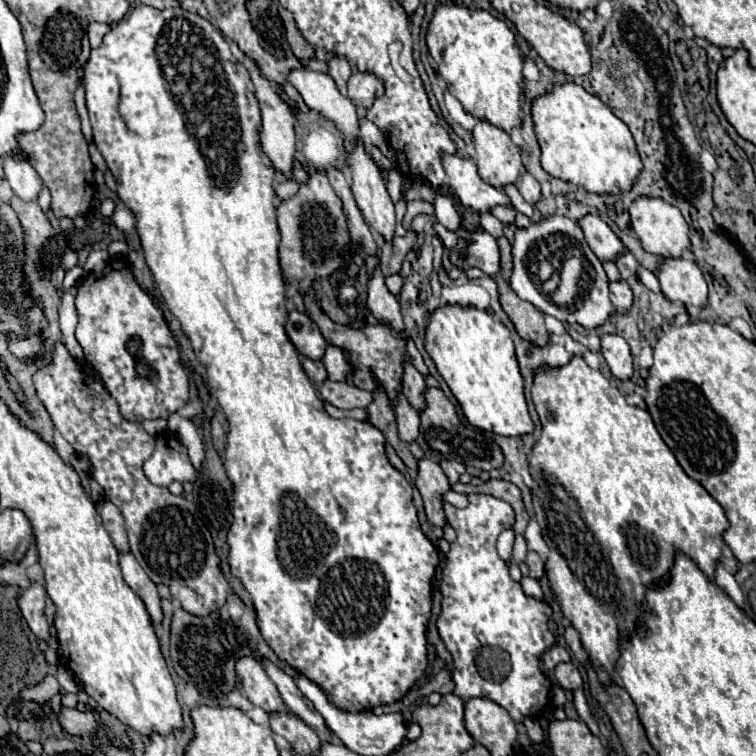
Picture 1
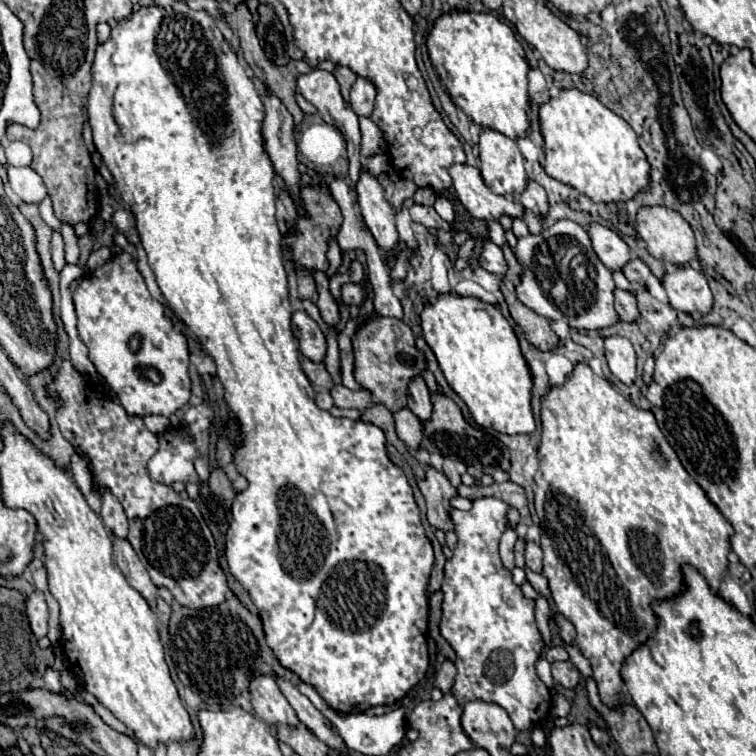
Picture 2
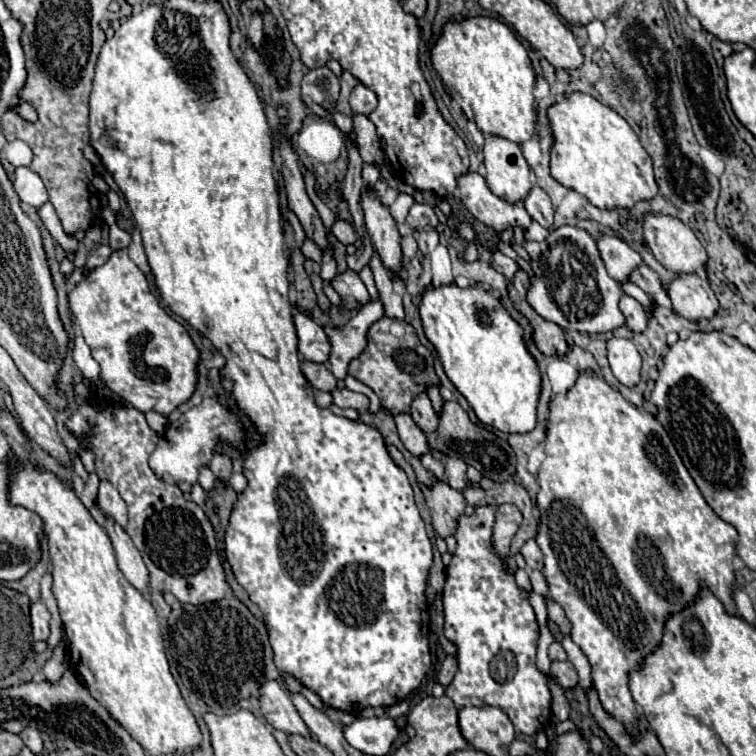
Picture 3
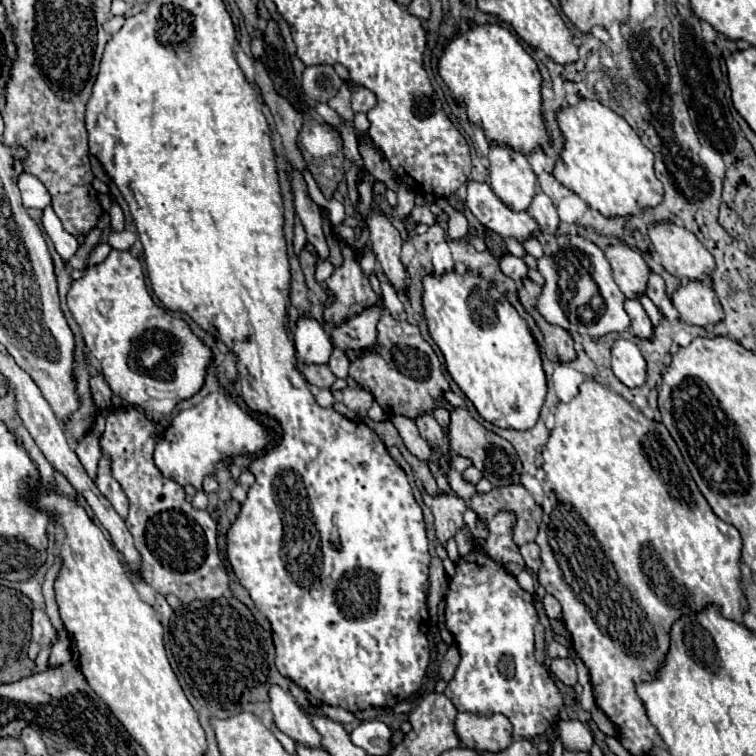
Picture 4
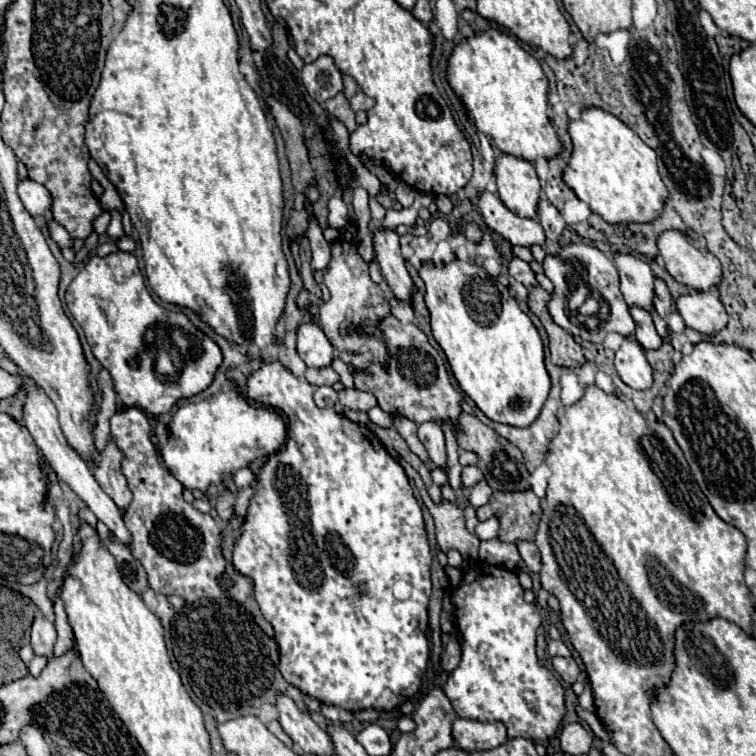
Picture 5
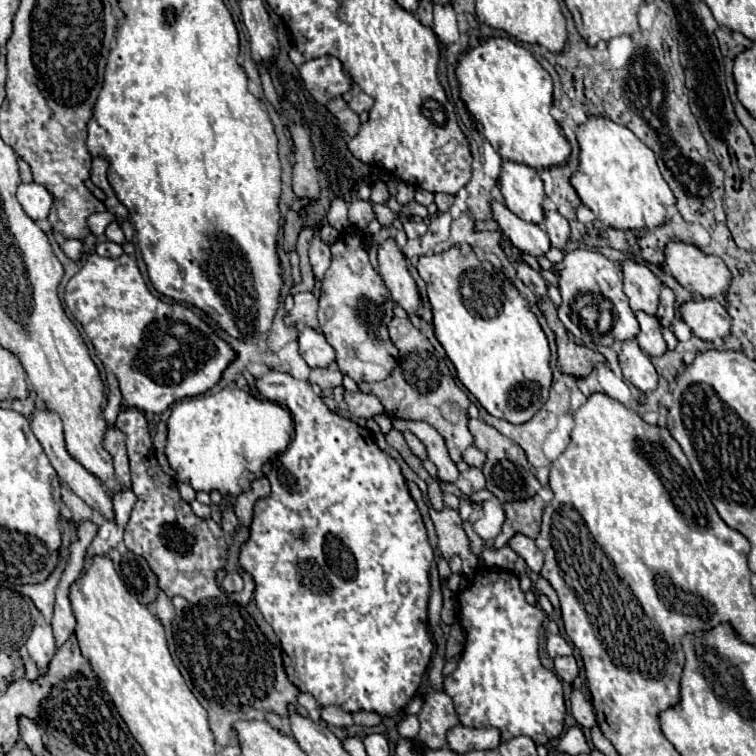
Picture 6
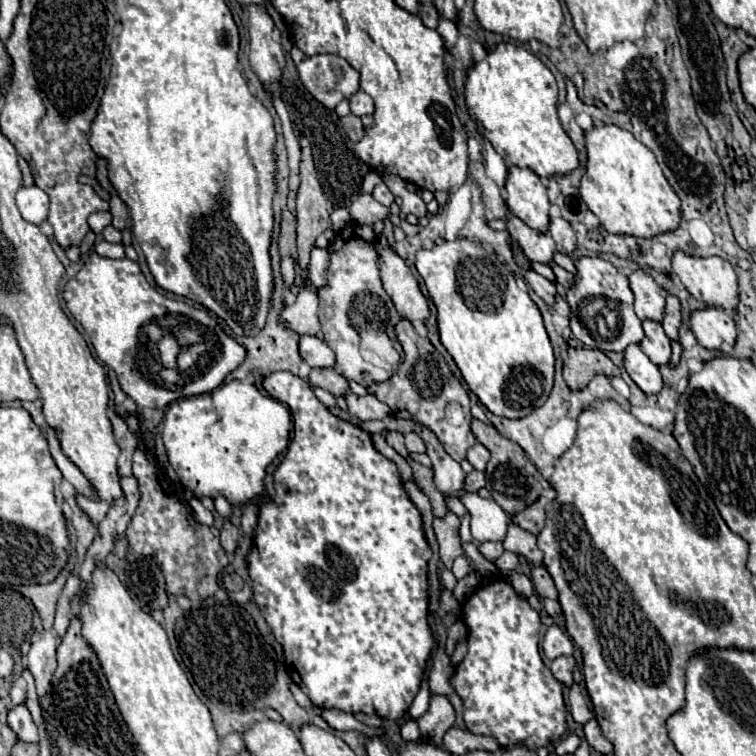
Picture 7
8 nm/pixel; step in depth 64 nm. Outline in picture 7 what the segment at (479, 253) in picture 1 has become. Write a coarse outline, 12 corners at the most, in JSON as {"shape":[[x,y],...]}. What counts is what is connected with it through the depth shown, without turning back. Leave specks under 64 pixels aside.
{"shape":[[526,270],[524,278],[548,306],[556,288],[550,280]]}

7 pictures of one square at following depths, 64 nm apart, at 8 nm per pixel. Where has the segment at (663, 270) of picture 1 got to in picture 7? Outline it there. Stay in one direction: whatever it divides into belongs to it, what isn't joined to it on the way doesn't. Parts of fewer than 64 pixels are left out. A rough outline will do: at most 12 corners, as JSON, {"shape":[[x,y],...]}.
{"shape":[[706,306],[690,314],[696,340],[712,350],[734,344],[728,310]]}

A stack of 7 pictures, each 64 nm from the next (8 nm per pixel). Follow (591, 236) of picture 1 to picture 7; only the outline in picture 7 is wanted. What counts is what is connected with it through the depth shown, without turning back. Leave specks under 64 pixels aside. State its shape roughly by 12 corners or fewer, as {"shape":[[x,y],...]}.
{"shape":[[644,270],[628,276],[640,320],[662,320],[666,290]]}

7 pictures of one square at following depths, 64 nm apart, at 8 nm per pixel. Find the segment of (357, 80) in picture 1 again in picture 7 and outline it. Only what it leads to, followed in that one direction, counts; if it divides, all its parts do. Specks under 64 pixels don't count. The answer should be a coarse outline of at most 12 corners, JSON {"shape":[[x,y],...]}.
{"shape":[[366,92],[350,98],[350,110],[356,116],[372,114],[374,102]]}

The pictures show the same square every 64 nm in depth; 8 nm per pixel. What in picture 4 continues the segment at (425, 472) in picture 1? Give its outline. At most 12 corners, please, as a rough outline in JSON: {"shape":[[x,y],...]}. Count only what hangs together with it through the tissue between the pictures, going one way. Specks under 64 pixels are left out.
{"shape":[[456,494],[430,496],[436,538],[446,544],[464,524],[466,500]]}

